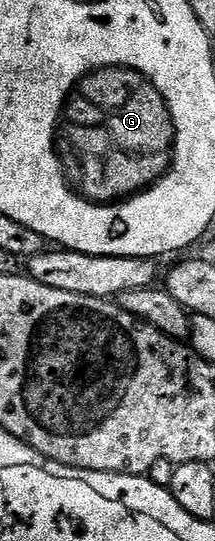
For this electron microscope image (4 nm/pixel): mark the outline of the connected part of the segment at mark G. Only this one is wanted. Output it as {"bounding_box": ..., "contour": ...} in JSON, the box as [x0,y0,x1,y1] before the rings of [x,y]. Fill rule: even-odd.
{"bounding_box":[66,62,180,202],"contour":[[[100,62],[99,68],[89,68],[78,93],[67,103],[66,122],[67,118],[68,146],[78,161],[89,166],[88,175],[78,182],[81,195],[88,186],[92,190],[100,190],[100,186],[136,186],[132,194],[116,194],[116,202],[136,202],[136,198],[170,176],[170,168],[176,162],[180,126],[176,126],[168,94],[140,66],[132,66],[132,62]],[[104,174],[108,174],[106,180],[100,178]]]}

